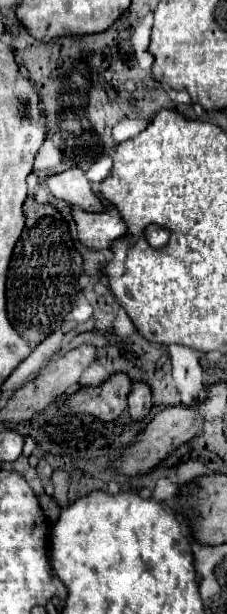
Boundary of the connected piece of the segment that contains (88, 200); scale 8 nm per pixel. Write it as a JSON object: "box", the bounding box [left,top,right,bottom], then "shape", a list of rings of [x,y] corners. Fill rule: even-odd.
{"box":[46,167,102,211],"shape":[[[78,167],[50,175],[46,179],[46,185],[54,197],[74,207],[80,207],[84,211],[102,211],[102,203],[98,195],[94,195],[94,191],[90,189],[90,181],[86,179],[84,171]]]}

